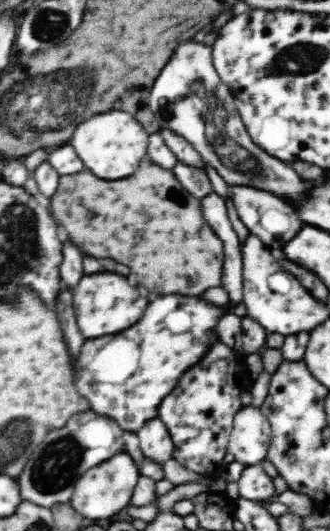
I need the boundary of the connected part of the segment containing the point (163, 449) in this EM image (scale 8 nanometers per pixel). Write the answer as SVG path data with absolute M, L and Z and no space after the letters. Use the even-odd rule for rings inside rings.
M159 418L148 419L137 431L140 447L146 457L156 463L173 458L174 442L165 423Z

